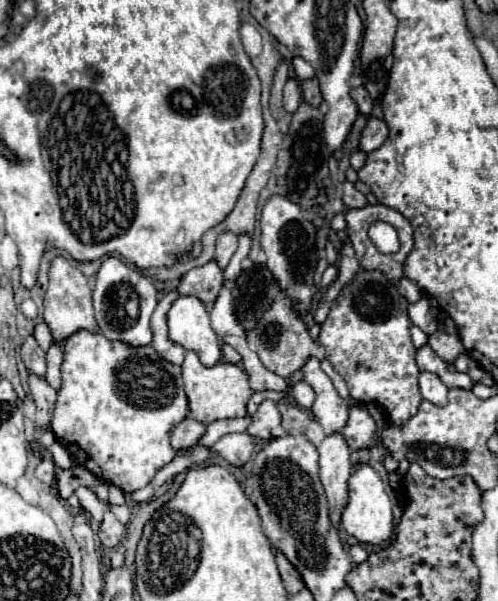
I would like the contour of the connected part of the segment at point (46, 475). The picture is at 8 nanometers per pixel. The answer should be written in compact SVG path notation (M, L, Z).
M43 458L41 464L39 464L37 470L35 470L35 476L37 476L41 482L51 484L53 478L55 478L55 464L53 464L53 460L51 460L51 458Z

